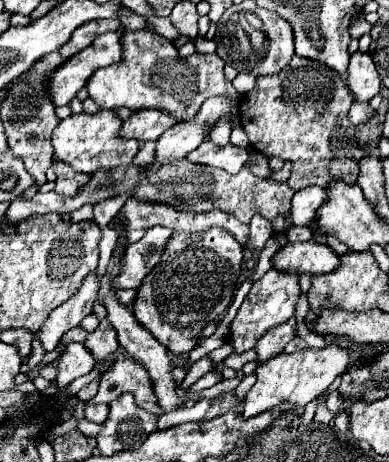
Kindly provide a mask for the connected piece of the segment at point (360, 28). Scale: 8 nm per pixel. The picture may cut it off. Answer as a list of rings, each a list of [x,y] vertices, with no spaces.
[[[355,18],[349,26],[349,32],[351,32],[351,38],[359,38],[361,34],[367,34],[371,30],[371,24],[365,20],[365,18]]]

